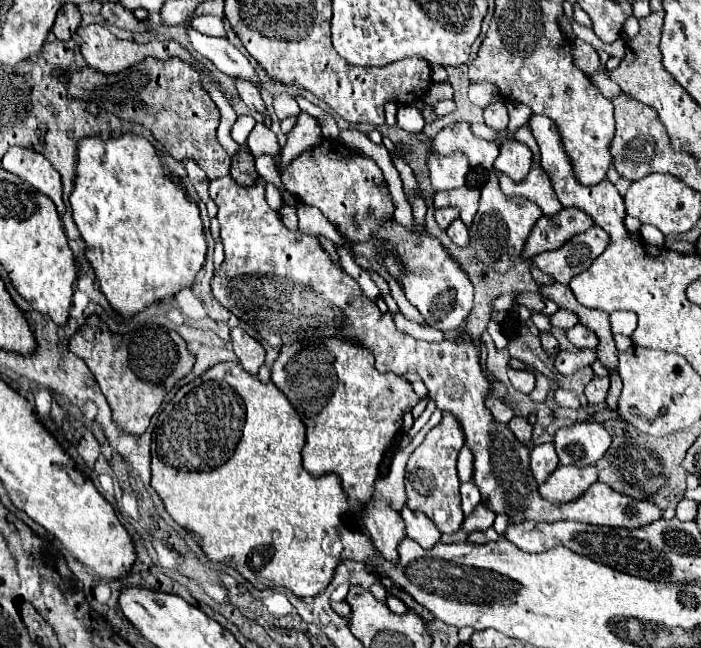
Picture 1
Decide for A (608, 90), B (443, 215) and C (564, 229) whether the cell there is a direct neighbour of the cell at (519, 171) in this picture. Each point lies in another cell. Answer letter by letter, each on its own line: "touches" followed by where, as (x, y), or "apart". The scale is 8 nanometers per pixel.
A: apart
B: apart
C: apart

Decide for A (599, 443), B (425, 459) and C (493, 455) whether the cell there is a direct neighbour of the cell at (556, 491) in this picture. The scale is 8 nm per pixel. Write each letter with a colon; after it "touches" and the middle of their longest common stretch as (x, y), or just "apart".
A: touches (577, 465)
B: apart
C: touches (565, 501)

